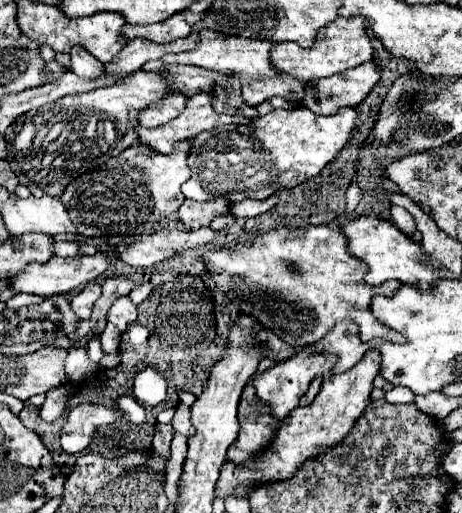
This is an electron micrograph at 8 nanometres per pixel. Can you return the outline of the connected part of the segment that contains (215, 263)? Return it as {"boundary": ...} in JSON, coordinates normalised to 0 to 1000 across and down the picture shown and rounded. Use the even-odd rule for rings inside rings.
{"boundary":[[[595,444],[565,460],[543,460],[509,483],[444,491],[435,507],[448,519],[465,558],[491,573],[496,589],[522,612],[548,616],[565,635],[600,651],[630,674],[682,671],[729,624],[768,624],[786,667],[807,659],[872,667],[864,647],[816,632],[799,604],[807,573],[851,577],[868,558],[842,546],[825,558],[799,558],[786,538],[794,519],[755,499],[751,468],[729,444]]]}

